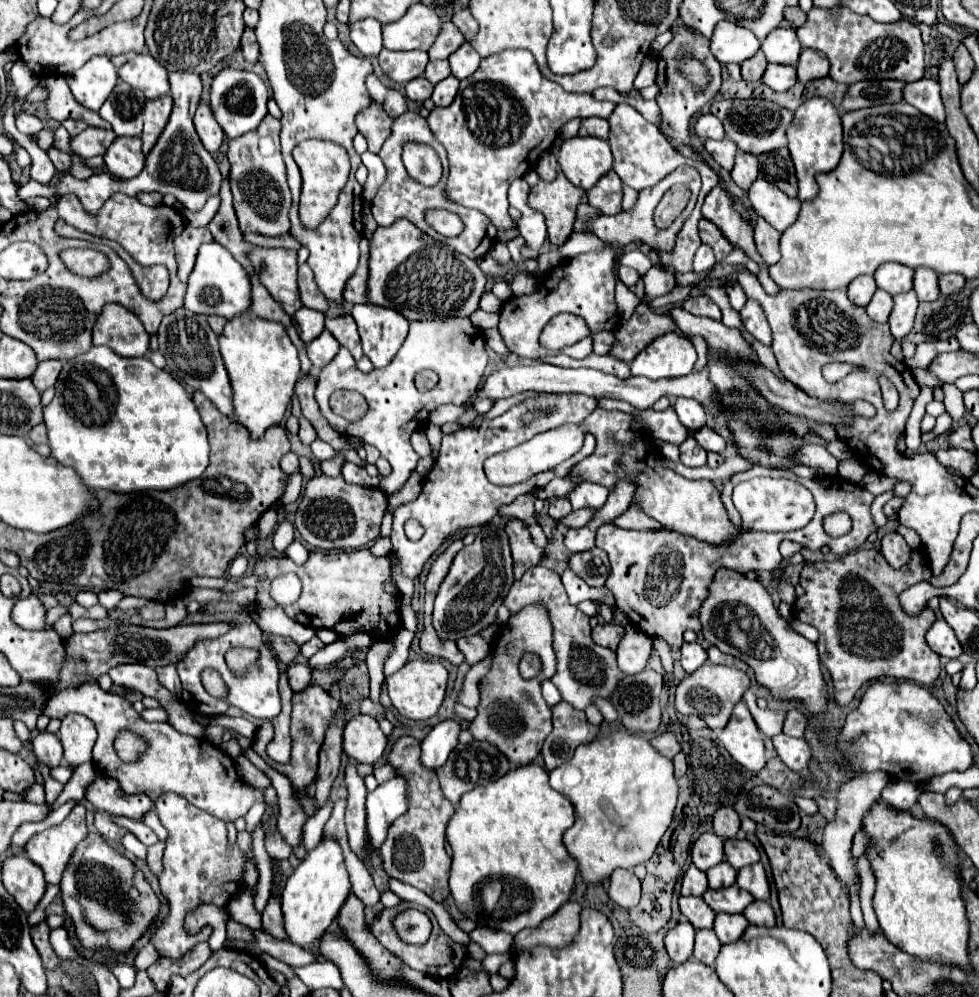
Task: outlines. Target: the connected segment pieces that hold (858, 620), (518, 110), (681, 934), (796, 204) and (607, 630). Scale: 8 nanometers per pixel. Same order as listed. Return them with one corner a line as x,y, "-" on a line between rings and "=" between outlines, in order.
857,550
833,562
805,564
801,574
805,594
793,602
793,618
819,630
817,648
833,680
835,704
851,704
863,684
889,676
927,686
935,682
941,662
925,642
925,632
935,622
935,614
925,608
921,616
911,618
897,604
901,590
929,576
927,560
917,550
901,568
889,566
877,550
=
501,50
481,60
477,72
461,82
457,98
447,108
433,108
427,122
439,144
445,146
449,158
449,176
445,182
445,196
467,208
477,208
491,218
497,228
513,228
515,222
507,214
507,190
515,178
521,178
535,166
541,152
547,152
559,130
571,118
609,118
615,110
613,102
599,102
591,94
569,94
559,84
541,76
537,62
529,50
=
681,920
675,928
671,928
665,936
665,948
669,958
675,964
683,964
691,958
693,952
693,936
695,936
695,928
687,922
=
757,178
751,184
747,196
753,210
779,232
783,232
793,224
801,208
801,202
797,198
785,196
777,186
769,184
763,178
=
599,622
593,628
593,634
591,636
593,636
593,640
597,644
615,650
617,644
619,644
619,638
621,638
621,626
619,624
603,624
603,622

